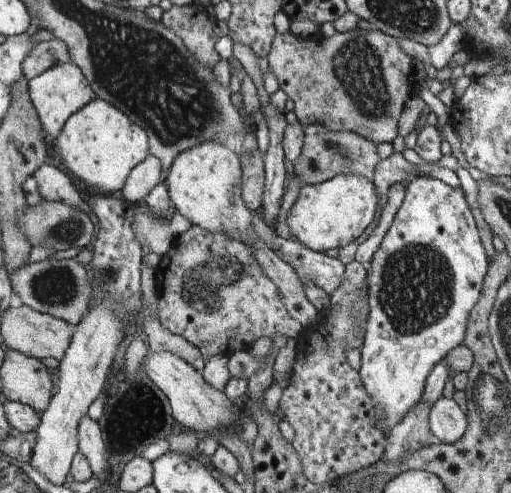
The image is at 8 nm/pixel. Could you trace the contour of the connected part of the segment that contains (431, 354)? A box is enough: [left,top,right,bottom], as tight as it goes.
[359,175,489,438]

